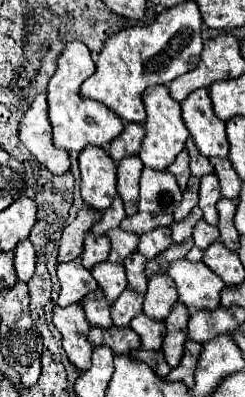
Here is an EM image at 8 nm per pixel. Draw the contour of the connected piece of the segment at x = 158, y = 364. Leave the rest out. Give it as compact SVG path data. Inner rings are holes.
M135 350L135 352L131 354L131 358L133 358L133 360L139 360L139 362L145 362L145 364L147 364L159 378L165 378L165 376L171 372L171 368L167 366L167 362L165 362L165 358L163 358L161 352Z

